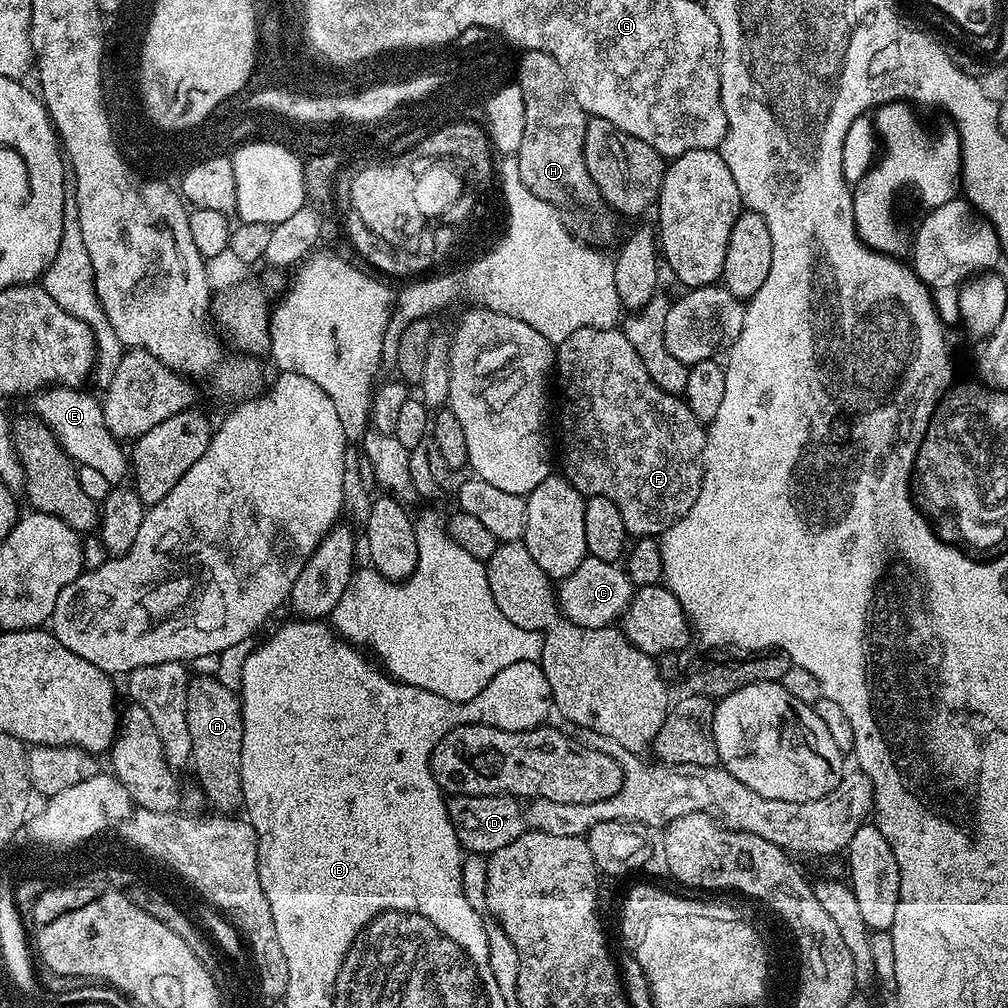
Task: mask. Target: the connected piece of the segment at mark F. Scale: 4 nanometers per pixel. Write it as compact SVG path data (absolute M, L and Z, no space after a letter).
M616 328L574 330L574 334L570 334L570 338L566 338L558 345L555 354L554 380L557 385L560 383L560 440L564 443L564 449L561 452L559 449L558 460L559 463L560 460L564 463L564 469L562 469L564 479L569 480L585 498L590 496L610 498L610 502L614 502L614 506L618 506L618 510L622 514L622 522L626 522L629 537L654 536L659 538L663 536L670 525L678 522L678 518L682 518L688 513L690 506L694 506L694 498L698 498L698 494L702 490L704 451L708 437L705 421L698 419L694 410L690 410L687 400L679 395L664 392L657 386L654 378L650 378L650 374L646 372L644 359L638 354L638 350L634 350L634 346L630 346L623 331Z

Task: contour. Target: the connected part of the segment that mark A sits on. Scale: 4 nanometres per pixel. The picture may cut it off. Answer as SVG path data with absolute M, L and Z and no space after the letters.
M193 675L186 690L186 726L190 726L190 746L192 747L191 767L196 767L196 780L204 791L204 796L220 814L236 814L241 811L242 798L242 710L239 695L227 688L215 675Z

